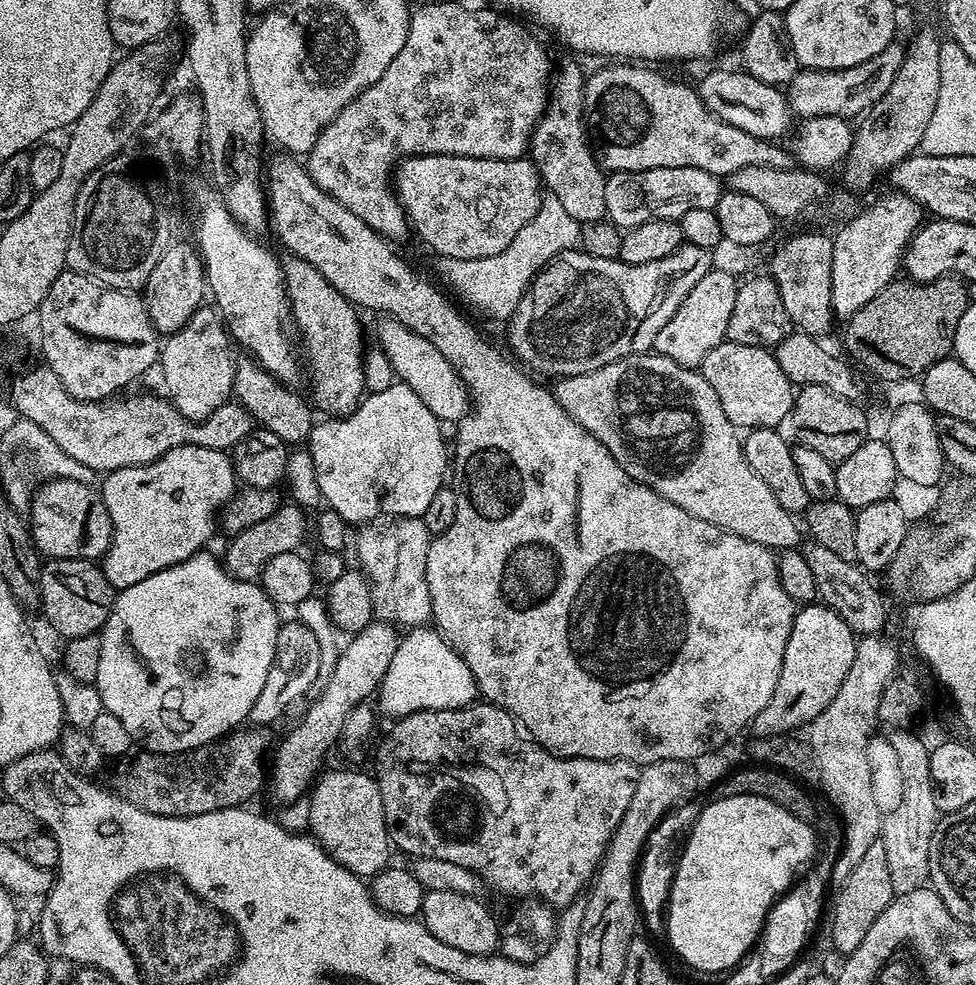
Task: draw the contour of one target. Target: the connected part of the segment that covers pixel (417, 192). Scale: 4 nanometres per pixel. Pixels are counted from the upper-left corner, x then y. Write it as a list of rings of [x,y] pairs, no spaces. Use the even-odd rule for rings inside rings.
[[[405,156],[394,169],[394,187],[404,214],[414,232],[417,232],[434,251],[437,257],[490,258],[502,254],[514,234],[534,218],[540,209],[542,181],[540,171],[531,159],[487,160],[481,156]]]

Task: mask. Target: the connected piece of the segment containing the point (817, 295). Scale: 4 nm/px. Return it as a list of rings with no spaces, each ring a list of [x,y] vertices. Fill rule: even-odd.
[[[800,232],[784,240],[772,256],[772,281],[778,286],[782,306],[799,331],[808,336],[823,337],[823,332],[834,321],[832,299],[830,298],[830,270],[834,262],[832,236],[820,232]]]

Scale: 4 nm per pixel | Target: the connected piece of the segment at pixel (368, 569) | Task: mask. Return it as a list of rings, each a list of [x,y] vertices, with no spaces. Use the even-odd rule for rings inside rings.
[[[402,516],[399,518],[384,518],[379,522],[363,525],[355,533],[356,556],[360,559],[359,571],[368,577],[372,586],[372,615],[377,621],[391,624],[400,630],[411,630],[427,625],[432,620],[430,606],[430,590],[426,582],[426,554],[432,545],[430,535],[423,519],[418,516]]]

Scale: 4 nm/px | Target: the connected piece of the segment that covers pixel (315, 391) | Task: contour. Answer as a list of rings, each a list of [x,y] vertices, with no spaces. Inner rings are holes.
[[[288,258],[283,261],[284,269],[284,286],[288,289],[288,307],[290,309],[290,320],[300,331],[298,335],[299,343],[302,345],[302,356],[306,361],[306,372],[312,375],[312,396],[310,400],[317,409],[320,408],[332,418],[339,418],[348,415],[355,410],[366,392],[364,383],[364,358],[366,347],[364,348],[364,332],[360,329],[360,320],[356,305],[351,304],[346,297],[338,294],[314,266],[305,260]]]

